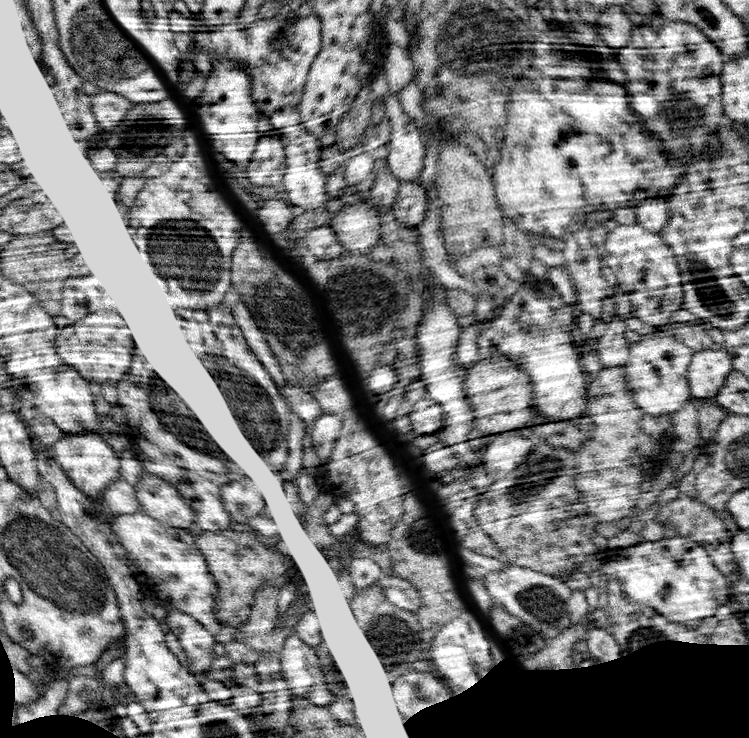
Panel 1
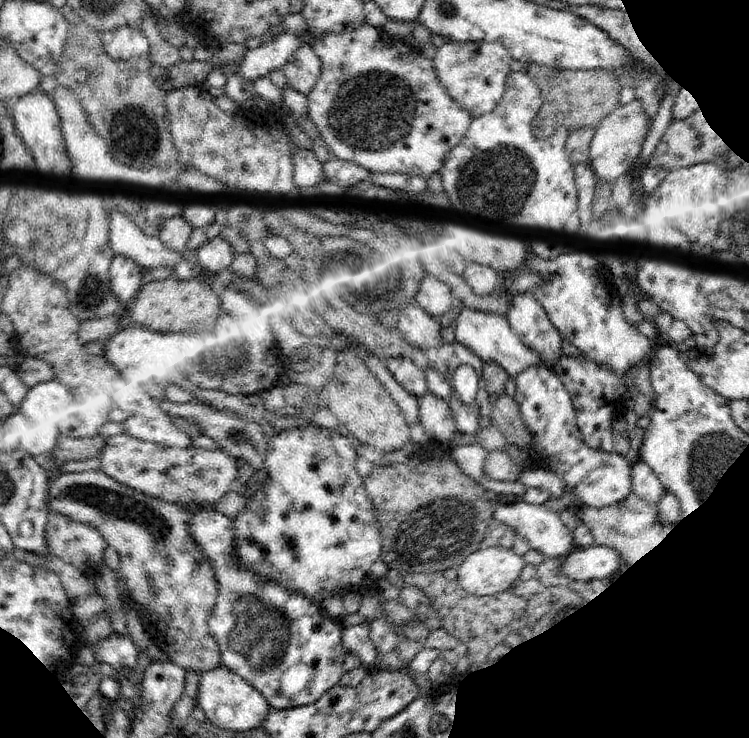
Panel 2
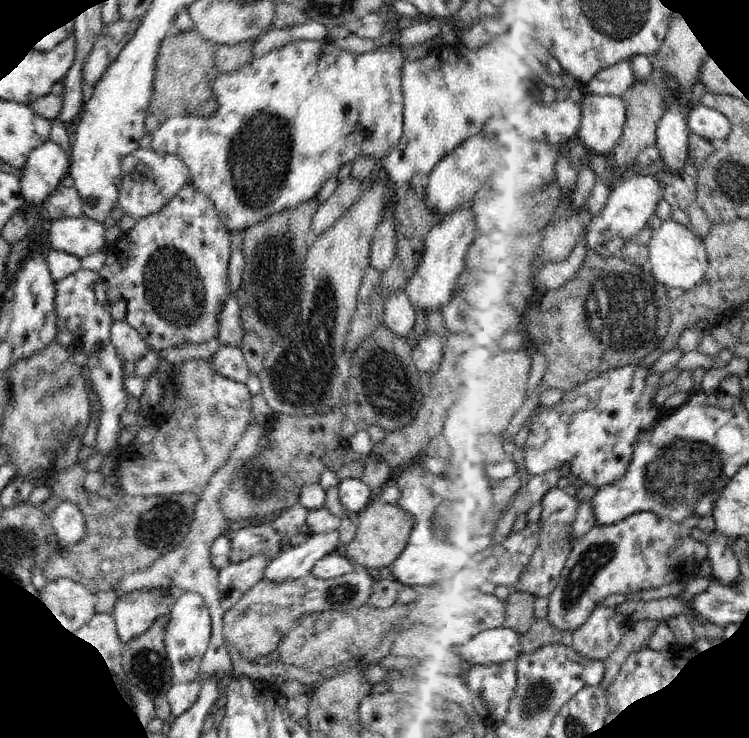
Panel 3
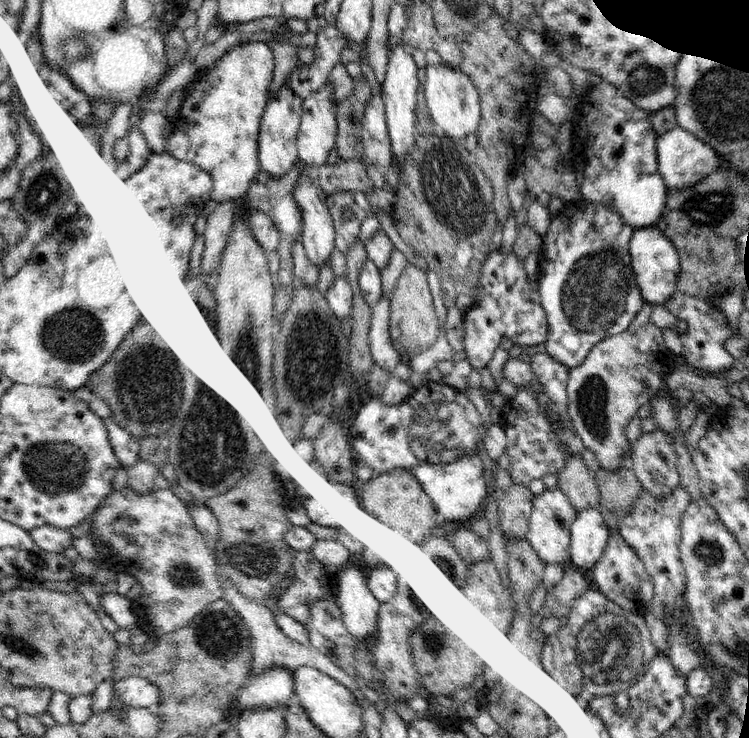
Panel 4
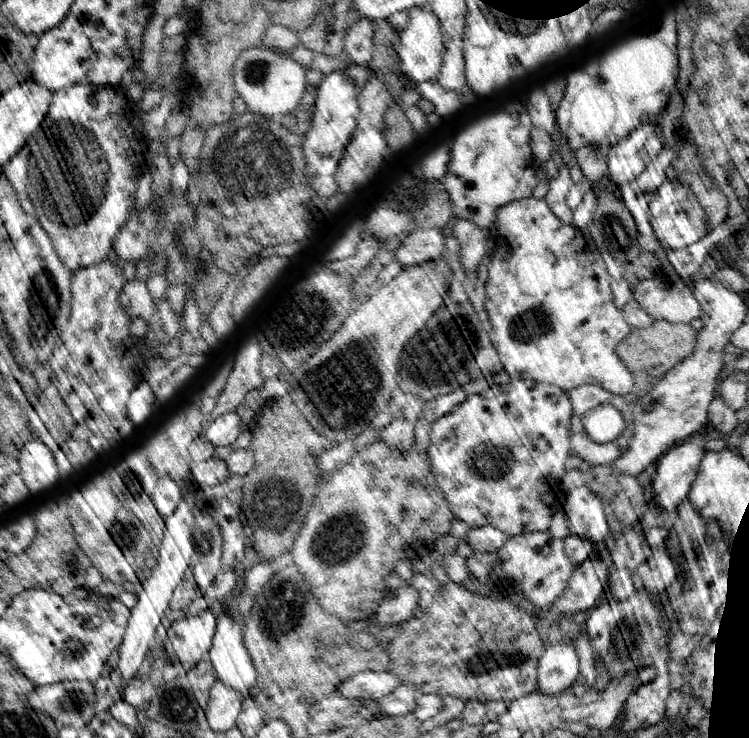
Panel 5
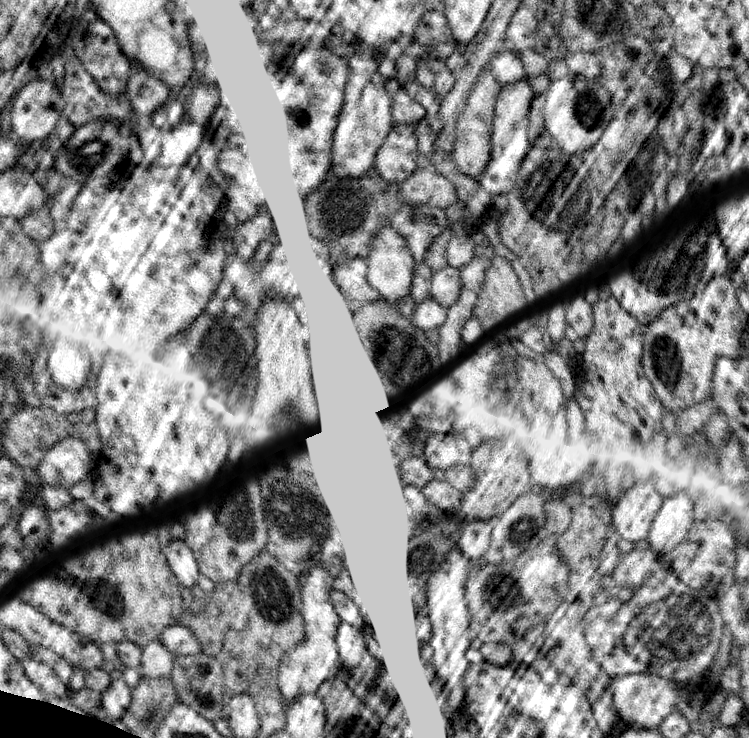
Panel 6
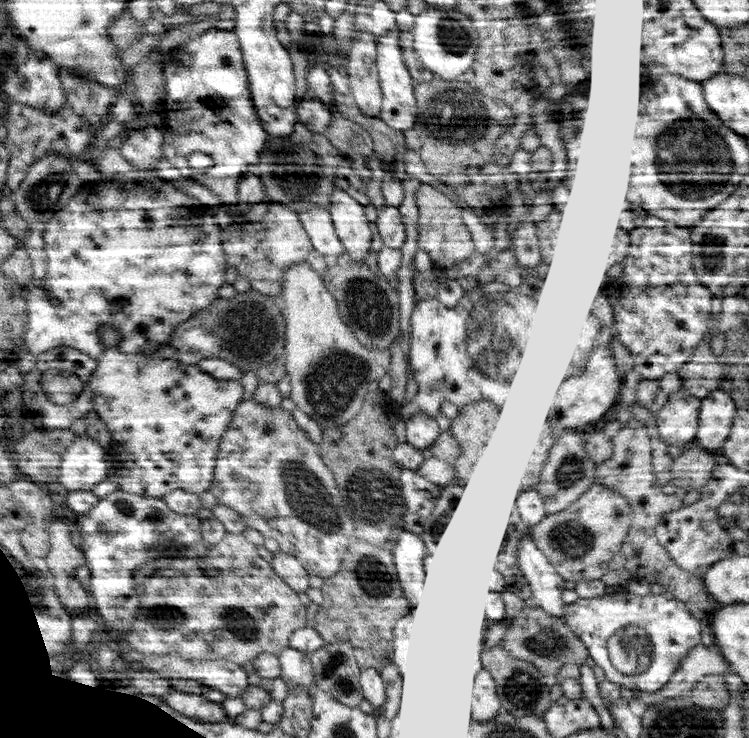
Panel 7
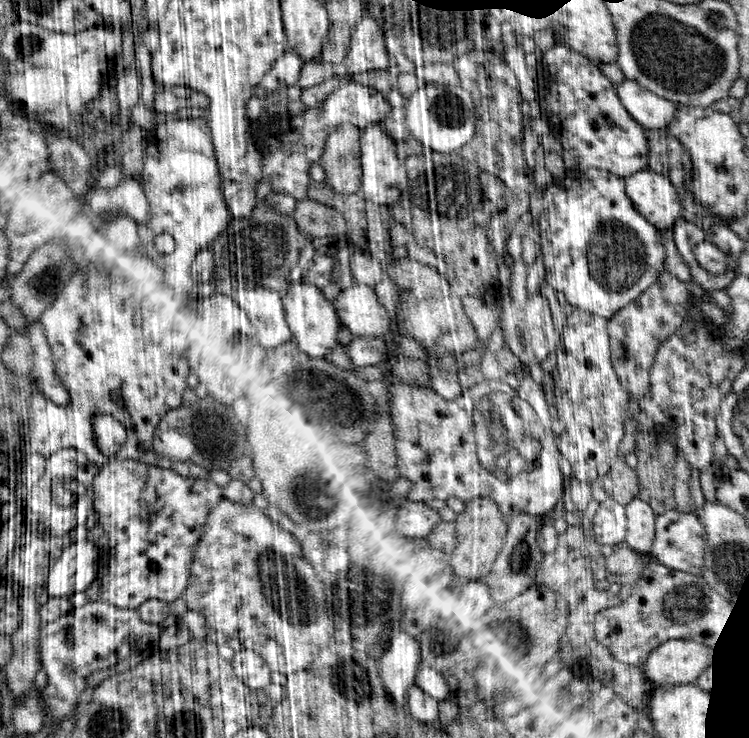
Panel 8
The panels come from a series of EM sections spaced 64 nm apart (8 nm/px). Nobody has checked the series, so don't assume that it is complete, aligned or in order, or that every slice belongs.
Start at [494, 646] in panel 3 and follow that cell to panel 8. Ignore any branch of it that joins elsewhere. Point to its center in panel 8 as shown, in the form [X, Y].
[641, 519]

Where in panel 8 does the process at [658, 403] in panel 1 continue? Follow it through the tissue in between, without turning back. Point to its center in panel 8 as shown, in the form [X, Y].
[609, 524]

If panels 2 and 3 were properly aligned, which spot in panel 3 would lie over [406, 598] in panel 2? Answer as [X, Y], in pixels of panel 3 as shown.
[694, 334]

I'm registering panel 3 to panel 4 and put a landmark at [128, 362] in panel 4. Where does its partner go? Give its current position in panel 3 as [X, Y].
[273, 238]

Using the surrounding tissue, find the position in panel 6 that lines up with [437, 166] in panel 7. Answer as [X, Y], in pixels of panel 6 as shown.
[520, 242]

